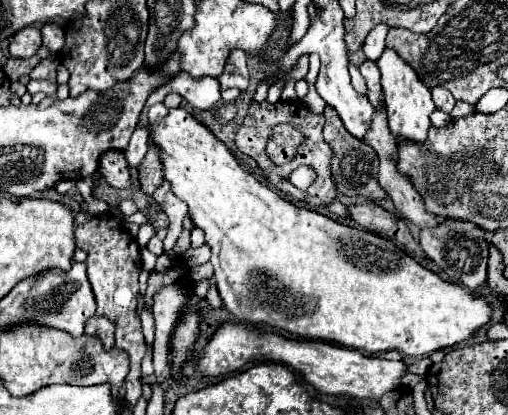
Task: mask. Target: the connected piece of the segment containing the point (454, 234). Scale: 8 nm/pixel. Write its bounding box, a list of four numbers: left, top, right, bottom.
[419,218,489,290]

